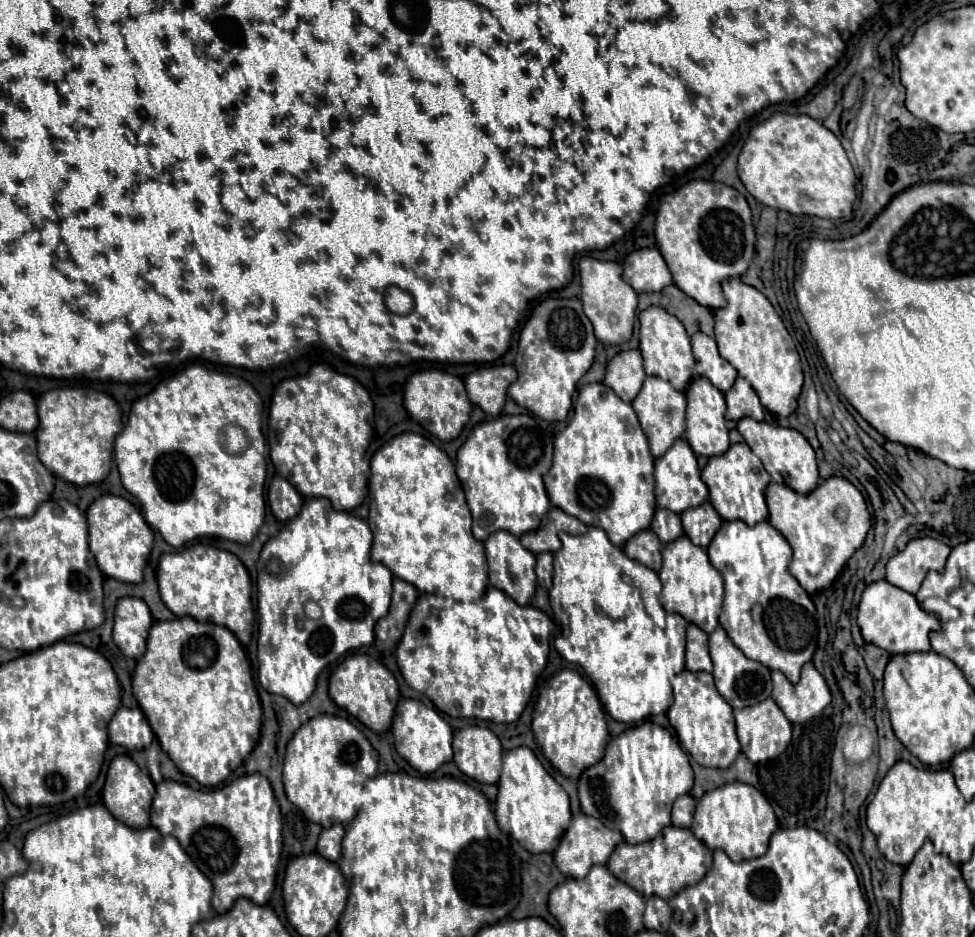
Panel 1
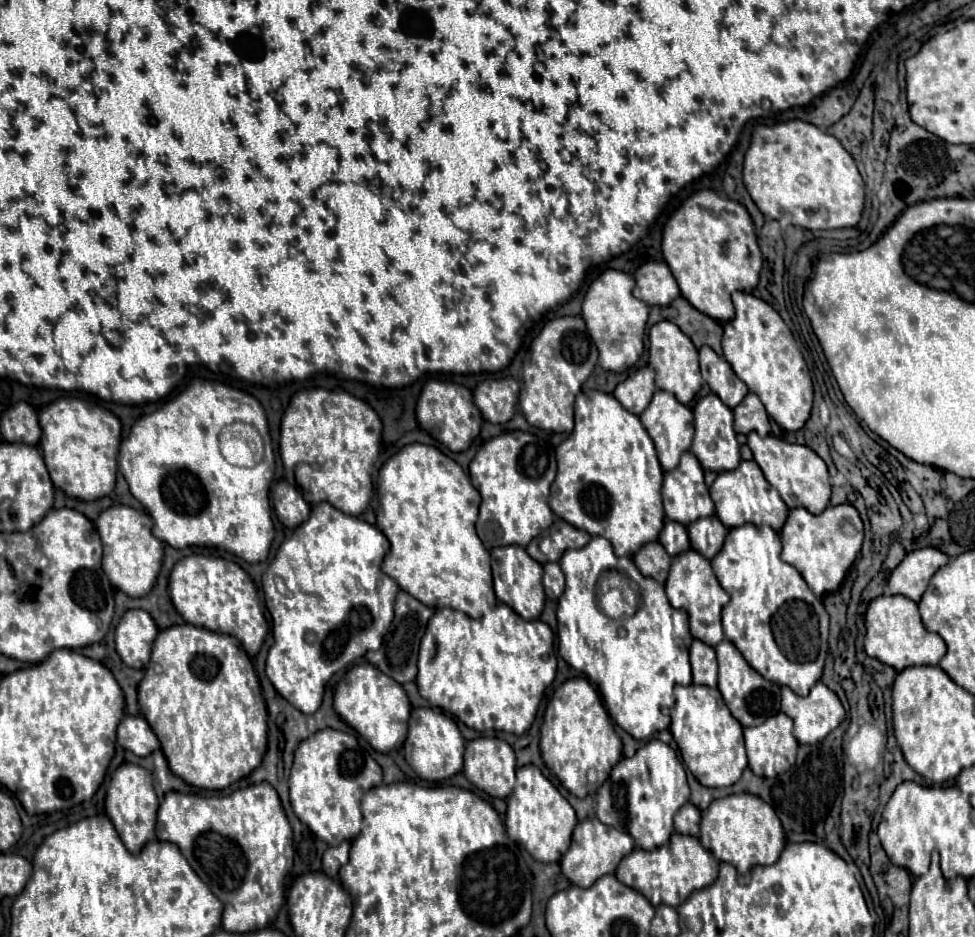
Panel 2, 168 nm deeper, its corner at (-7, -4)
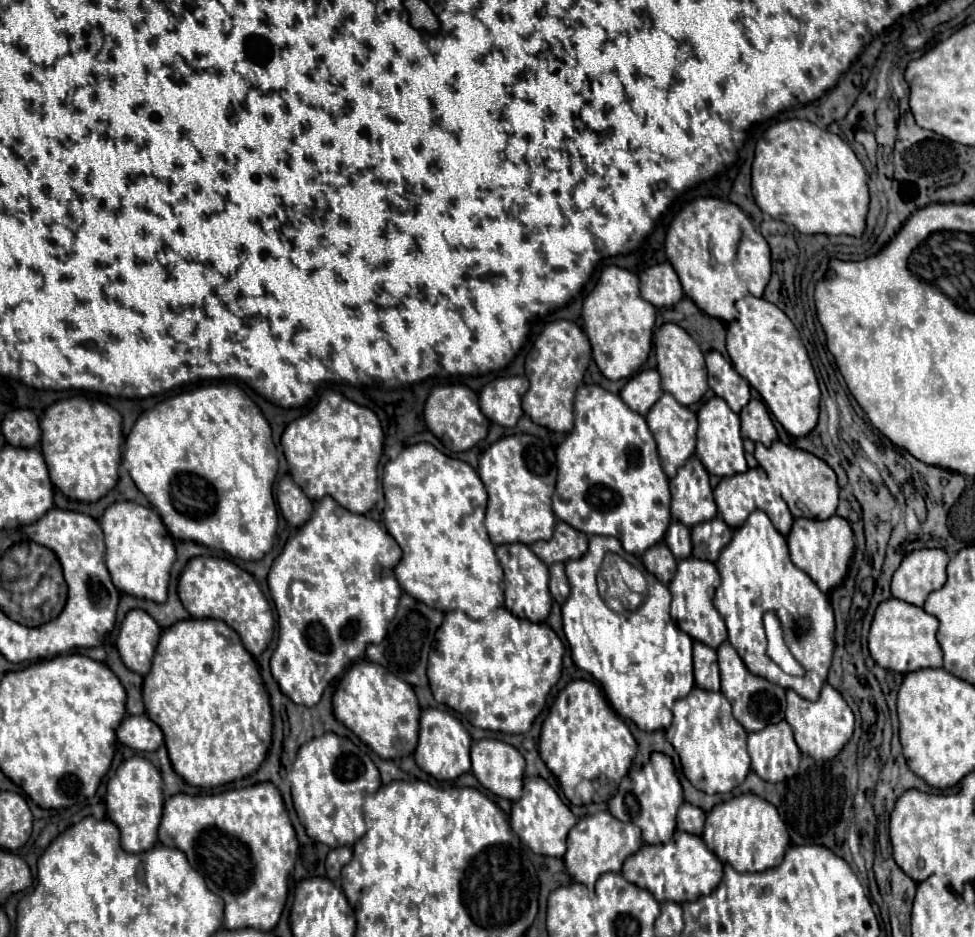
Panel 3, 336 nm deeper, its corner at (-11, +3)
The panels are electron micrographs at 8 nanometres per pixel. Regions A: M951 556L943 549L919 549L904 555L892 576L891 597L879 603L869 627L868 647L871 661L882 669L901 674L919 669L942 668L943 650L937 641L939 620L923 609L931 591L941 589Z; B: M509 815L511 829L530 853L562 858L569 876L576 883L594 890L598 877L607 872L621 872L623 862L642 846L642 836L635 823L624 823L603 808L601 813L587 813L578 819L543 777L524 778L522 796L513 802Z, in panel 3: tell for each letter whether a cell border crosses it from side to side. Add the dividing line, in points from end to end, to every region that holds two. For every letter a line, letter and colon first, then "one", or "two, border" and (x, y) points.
A: two, border (891, 596), (906, 602), (921, 606)
B: two, border (578, 819), (567, 832), (565, 839), (566, 850), (561, 857)

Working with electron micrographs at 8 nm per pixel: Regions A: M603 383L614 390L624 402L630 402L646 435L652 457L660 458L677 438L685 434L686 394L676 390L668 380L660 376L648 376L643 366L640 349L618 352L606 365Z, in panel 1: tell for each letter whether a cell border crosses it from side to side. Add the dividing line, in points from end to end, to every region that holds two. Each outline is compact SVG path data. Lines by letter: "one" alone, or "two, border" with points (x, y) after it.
A: two, border (646, 375), (639, 389), (631, 402)

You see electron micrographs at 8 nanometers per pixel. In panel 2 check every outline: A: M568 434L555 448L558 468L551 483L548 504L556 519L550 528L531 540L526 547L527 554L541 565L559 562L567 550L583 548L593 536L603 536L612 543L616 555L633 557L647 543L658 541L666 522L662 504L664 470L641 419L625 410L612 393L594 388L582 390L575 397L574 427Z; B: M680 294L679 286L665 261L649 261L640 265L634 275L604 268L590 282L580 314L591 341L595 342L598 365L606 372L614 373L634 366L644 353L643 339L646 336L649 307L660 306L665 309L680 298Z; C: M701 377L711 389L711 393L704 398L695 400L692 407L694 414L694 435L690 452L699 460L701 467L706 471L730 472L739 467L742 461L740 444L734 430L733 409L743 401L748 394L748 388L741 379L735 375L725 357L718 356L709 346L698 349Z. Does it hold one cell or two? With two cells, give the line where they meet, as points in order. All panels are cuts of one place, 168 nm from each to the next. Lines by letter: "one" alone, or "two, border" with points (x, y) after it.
A: two, border (556, 517), (558, 516), (576, 528), (583, 529), (591, 537)
B: two, border (634, 275), (633, 294), (649, 306)
C: two, border (711, 393), (714, 393), (732, 409)

